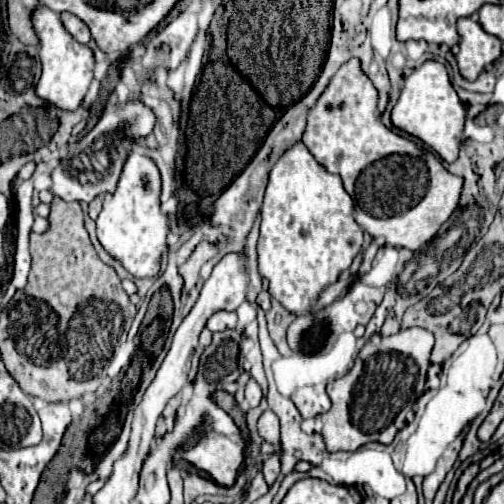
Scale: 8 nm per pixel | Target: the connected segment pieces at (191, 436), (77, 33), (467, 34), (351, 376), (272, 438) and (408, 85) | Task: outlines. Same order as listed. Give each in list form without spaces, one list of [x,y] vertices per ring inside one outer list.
[[[227,328],[223,332],[213,332],[213,342],[205,348],[199,360],[199,370],[193,382],[193,398],[185,406],[185,414],[181,414],[175,420],[175,426],[165,432],[161,442],[155,450],[149,452],[149,456],[143,462],[141,474],[153,474],[153,476],[165,476],[169,464],[173,462],[175,454],[179,458],[193,462],[197,470],[207,472],[217,484],[221,486],[233,486],[237,470],[245,458],[245,440],[235,426],[233,418],[225,414],[213,400],[215,384],[219,384],[221,378],[225,378],[231,370],[237,370],[237,354],[239,354],[239,340],[241,334],[235,328]]]
[[[61,12],[59,16],[61,16],[61,22],[63,22],[65,30],[67,30],[67,32],[77,40],[77,42],[87,44],[87,42],[91,40],[91,32],[89,32],[89,28],[87,28],[87,26],[85,26],[85,22],[81,22],[75,14]]]
[[[459,18],[457,32],[461,36],[457,64],[465,80],[475,80],[481,70],[501,56],[501,40],[483,32],[473,18]]]
[[[401,328],[393,336],[373,334],[367,340],[355,366],[345,376],[327,384],[327,394],[333,404],[329,412],[321,414],[321,436],[329,452],[357,450],[367,442],[393,442],[397,430],[405,426],[413,404],[425,392],[433,342],[433,334],[425,328]]]
[[[265,410],[257,422],[259,434],[263,440],[267,440],[269,444],[279,444],[279,418],[275,416],[275,412]]]
[[[429,60],[413,70],[413,74],[405,80],[401,96],[391,112],[391,120],[403,132],[431,146],[445,162],[457,160],[461,136],[463,136],[463,124],[465,124],[465,106],[461,104],[457,92],[453,90],[443,64]]]

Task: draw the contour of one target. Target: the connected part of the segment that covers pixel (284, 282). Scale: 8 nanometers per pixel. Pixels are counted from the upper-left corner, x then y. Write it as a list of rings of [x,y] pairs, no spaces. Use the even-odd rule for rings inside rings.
[[[299,140],[295,146],[285,150],[285,154],[275,162],[269,172],[269,184],[265,190],[261,206],[261,236],[257,244],[259,254],[259,272],[269,280],[269,294],[279,300],[293,314],[305,314],[311,306],[311,300],[319,292],[333,284],[343,270],[347,270],[353,258],[361,252],[363,236],[361,226],[353,218],[353,200],[343,190],[341,178],[329,174]]]

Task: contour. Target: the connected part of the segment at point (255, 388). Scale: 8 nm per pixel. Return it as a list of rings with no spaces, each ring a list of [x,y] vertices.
[[[251,378],[251,380],[247,382],[247,386],[245,386],[245,400],[249,402],[249,406],[251,406],[251,408],[255,408],[255,406],[259,404],[261,396],[263,396],[263,392],[261,392],[261,386],[259,386],[259,384],[257,384],[257,382]]]

